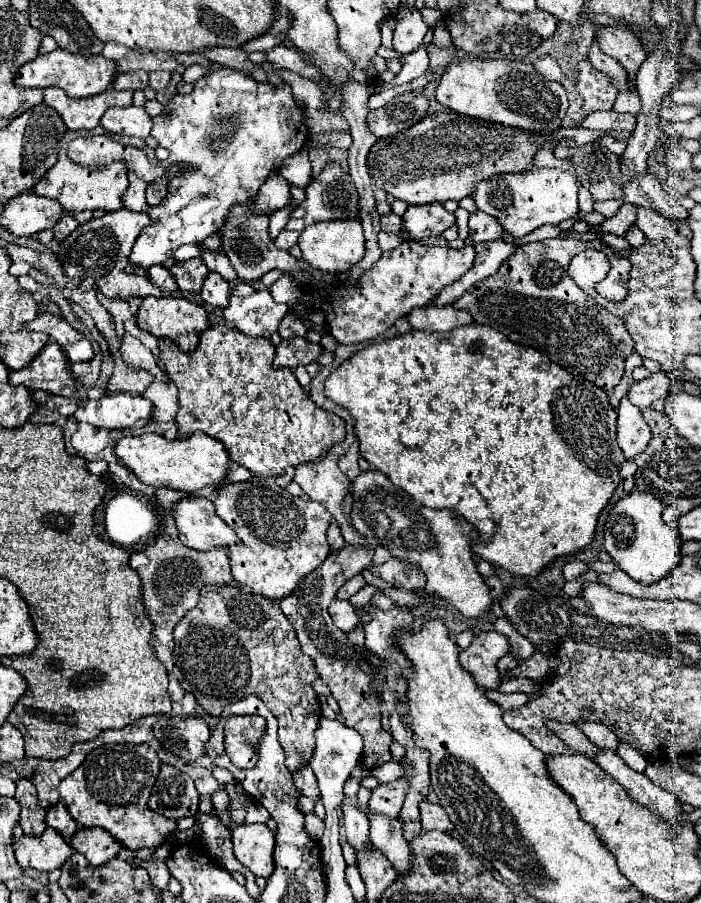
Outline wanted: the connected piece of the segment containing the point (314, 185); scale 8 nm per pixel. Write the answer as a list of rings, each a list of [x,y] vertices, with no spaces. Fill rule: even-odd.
[[[331,163],[327,165],[321,175],[317,179],[313,179],[309,183],[309,187],[305,189],[307,197],[305,201],[301,203],[307,211],[307,215],[303,219],[289,219],[287,227],[285,229],[291,229],[291,231],[303,231],[307,225],[313,225],[313,223],[319,223],[319,221],[333,221],[333,219],[359,219],[359,207],[357,207],[357,201],[359,201],[359,195],[357,195],[357,189],[351,181],[351,175],[345,173],[337,163]]]

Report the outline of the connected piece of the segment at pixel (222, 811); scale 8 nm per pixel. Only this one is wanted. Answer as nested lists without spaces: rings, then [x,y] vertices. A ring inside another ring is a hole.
[[[219,789],[217,793],[213,793],[213,795],[211,795],[211,801],[213,801],[213,805],[215,805],[215,809],[217,809],[217,815],[221,817],[221,821],[223,821],[225,825],[229,825],[229,815],[227,815],[229,795],[227,795],[223,789]]]

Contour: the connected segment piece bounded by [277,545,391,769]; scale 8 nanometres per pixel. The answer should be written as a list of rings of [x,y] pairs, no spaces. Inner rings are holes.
[[[345,545],[339,551],[331,551],[327,559],[313,569],[313,573],[305,575],[305,581],[293,589],[293,593],[279,603],[281,611],[285,617],[289,617],[289,623],[295,627],[297,639],[301,643],[301,649],[305,655],[309,655],[317,667],[317,673],[321,681],[331,689],[331,695],[341,707],[341,715],[345,717],[345,725],[359,731],[359,735],[365,741],[365,749],[361,755],[361,763],[369,769],[379,767],[387,761],[391,761],[389,745],[391,745],[391,735],[383,731],[381,727],[381,713],[379,713],[379,701],[371,697],[371,679],[375,673],[375,667],[381,665],[381,661],[373,655],[367,653],[367,649],[357,647],[347,639],[347,635],[337,629],[327,613],[329,603],[335,599],[337,589],[351,577],[359,575],[365,567],[373,565],[373,551],[365,547],[353,547]]]

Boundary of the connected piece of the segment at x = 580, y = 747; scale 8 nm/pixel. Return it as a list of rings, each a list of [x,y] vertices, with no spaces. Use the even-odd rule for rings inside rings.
[[[553,719],[547,721],[547,727],[563,740],[574,752],[593,760],[598,748],[575,725],[561,723]]]

